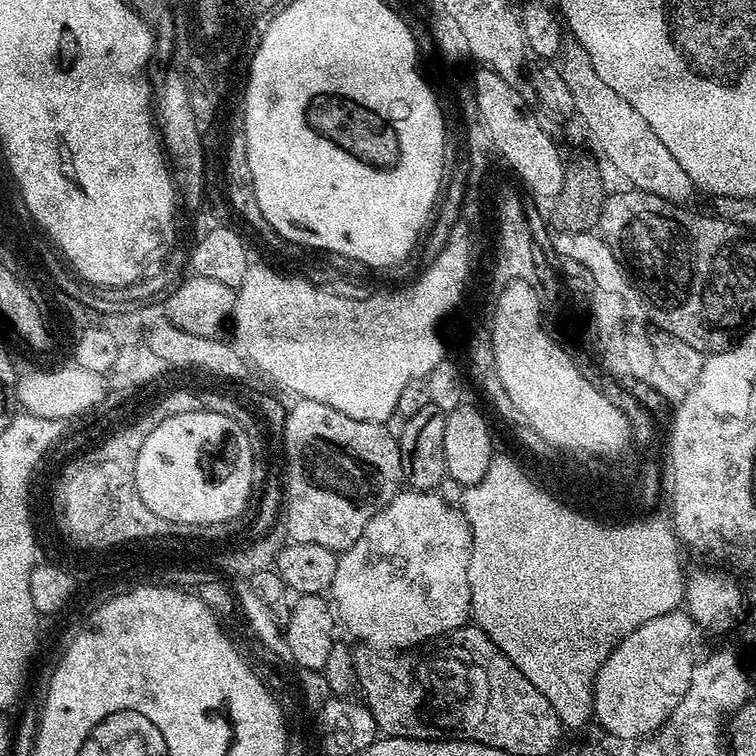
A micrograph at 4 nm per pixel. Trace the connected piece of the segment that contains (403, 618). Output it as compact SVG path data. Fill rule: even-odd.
M401 491L381 512L370 518L358 542L339 553L338 570L334 570L330 589L335 615L360 642L377 650L412 648L435 636L447 637L457 628L465 627L472 616L468 581L471 557L472 530L459 507L448 504L435 491Z

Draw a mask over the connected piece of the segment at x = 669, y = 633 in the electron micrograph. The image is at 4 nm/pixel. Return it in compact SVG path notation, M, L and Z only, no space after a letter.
M677 610L662 614L658 618L650 618L650 622L638 626L620 641L596 675L596 686L592 694L595 723L600 723L606 731L618 738L638 740L656 733L670 717L674 706L682 702L690 686L694 667L692 630L694 631L694 623L691 617L686 611Z

